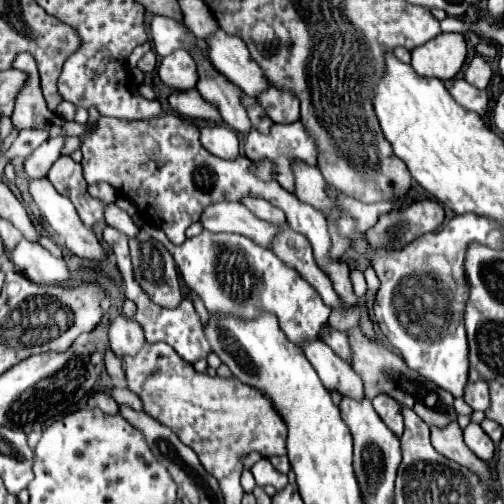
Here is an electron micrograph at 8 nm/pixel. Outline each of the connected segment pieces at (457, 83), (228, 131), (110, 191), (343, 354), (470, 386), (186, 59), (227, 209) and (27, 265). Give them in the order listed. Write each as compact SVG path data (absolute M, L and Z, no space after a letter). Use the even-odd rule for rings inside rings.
M456 78L450 86L450 94L454 96L454 100L458 104L462 104L466 110L472 110L476 114L484 114L488 108L488 94L486 90L478 90L474 86L470 86L466 80Z
M222 122L200 128L200 142L210 154L214 154L218 158L226 158L226 160L236 158L238 150L240 150L236 132Z
M106 182L88 186L88 192L90 192L90 196L94 196L94 198L98 198L98 200L102 200L102 202L108 202L108 204L118 198L118 192L116 192L110 184L106 184Z
M324 324L324 328L320 330L320 338L346 362L350 362L350 346L348 346L348 338L344 332L328 328L328 324Z
M478 380L474 383L468 383L464 390L464 400L472 410L486 410L490 404L490 390L488 384Z
M176 50L162 58L158 66L160 80L174 90L192 90L196 86L196 62L186 50Z
M216 202L210 204L200 216L200 224L210 232L236 232L248 236L256 244L270 248L272 238L276 236L276 226L256 218L240 202Z
M22 238L8 256L16 270L36 284L62 284L68 278L66 262L30 240Z

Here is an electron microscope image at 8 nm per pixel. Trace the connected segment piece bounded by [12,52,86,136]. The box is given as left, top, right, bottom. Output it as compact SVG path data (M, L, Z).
M18 54L12 68L22 70L28 74L26 84L18 92L16 98L16 108L12 114L12 124L22 130L22 128L50 128L60 132L62 136L84 136L86 126L62 120L54 112L46 108L42 90L40 90L40 78L38 78L38 68L36 60L30 54Z

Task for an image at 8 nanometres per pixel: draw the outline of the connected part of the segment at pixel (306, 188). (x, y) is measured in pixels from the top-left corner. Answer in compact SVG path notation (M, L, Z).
M296 162L294 168L296 168L294 170L294 174L296 174L296 196L302 202L312 204L322 214L328 214L332 208L332 200L328 200L328 196L326 196L326 184L324 184L320 170L306 166L306 164L300 164L300 162Z

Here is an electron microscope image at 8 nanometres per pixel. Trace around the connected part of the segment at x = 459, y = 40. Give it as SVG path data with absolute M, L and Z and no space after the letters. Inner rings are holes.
M458 32L438 34L426 44L412 50L412 68L420 76L434 76L440 80L454 78L466 60L466 42Z

